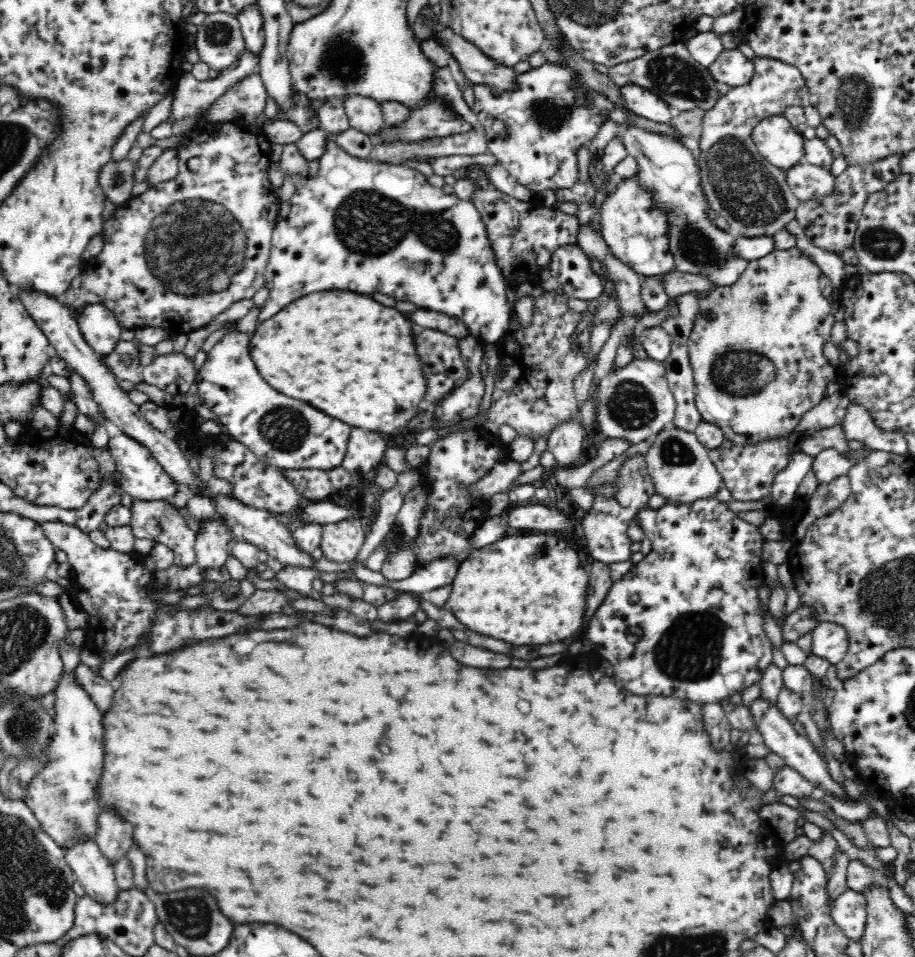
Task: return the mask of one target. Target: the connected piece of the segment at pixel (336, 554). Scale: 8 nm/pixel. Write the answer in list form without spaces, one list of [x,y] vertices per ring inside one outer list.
[[[350,517],[334,524],[322,525],[320,548],[332,562],[354,562],[366,537],[363,517]]]

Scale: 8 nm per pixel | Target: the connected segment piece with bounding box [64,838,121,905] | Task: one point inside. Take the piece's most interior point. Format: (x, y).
(94, 871)

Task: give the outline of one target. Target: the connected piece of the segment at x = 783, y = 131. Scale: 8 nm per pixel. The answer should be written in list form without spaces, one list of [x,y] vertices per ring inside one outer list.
[[[783,115],[764,118],[751,132],[752,145],[770,163],[786,171],[804,161],[804,135],[799,134]]]

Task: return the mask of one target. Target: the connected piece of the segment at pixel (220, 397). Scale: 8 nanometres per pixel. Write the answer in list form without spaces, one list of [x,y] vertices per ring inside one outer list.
[[[235,329],[230,333],[224,334],[221,340],[216,342],[212,349],[207,353],[204,364],[202,364],[202,367],[197,372],[197,394],[199,395],[199,398],[202,398],[202,400],[198,402],[203,402],[206,407],[212,410],[212,412],[215,412],[218,415],[221,426],[226,430],[226,433],[231,435],[238,442],[245,444],[256,456],[258,456],[258,459],[262,460],[265,464],[277,466],[280,470],[314,468],[326,472],[332,470],[332,468],[340,467],[344,461],[352,427],[340,419],[336,420],[336,418],[332,418],[332,416],[320,412],[318,408],[312,408],[308,402],[300,402],[300,400],[296,400],[296,398],[282,396],[280,392],[274,392],[274,387],[270,387],[268,382],[266,382],[266,379],[260,375],[258,367],[256,367],[256,363],[254,363],[254,359],[252,359],[252,355],[250,355],[250,337],[250,334],[242,333]]]

